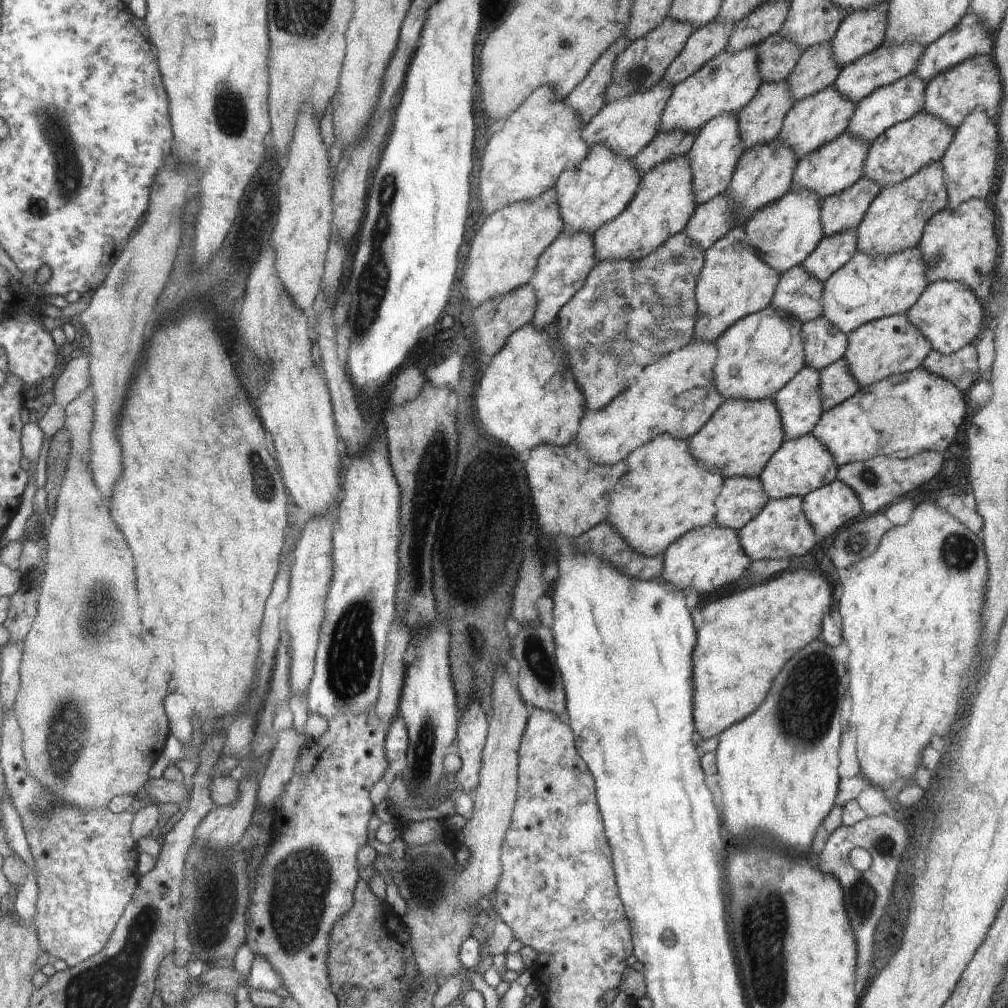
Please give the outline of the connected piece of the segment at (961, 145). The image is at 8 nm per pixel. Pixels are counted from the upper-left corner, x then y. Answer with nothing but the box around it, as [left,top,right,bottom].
[940,109,998,209]

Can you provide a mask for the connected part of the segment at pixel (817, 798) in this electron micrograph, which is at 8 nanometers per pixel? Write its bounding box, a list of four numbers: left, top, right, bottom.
[714,639,850,850]

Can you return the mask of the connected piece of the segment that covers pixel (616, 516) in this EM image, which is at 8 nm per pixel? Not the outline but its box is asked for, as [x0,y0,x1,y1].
[606,434,728,556]

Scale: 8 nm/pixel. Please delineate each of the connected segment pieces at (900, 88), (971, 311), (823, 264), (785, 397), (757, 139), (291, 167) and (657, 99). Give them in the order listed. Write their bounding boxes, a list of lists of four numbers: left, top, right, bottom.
[[847,75,925,146],[906,280,984,354],[801,229,857,281],[772,366,822,439],[736,78,795,150],[270,103,334,310],[581,79,673,160]]

